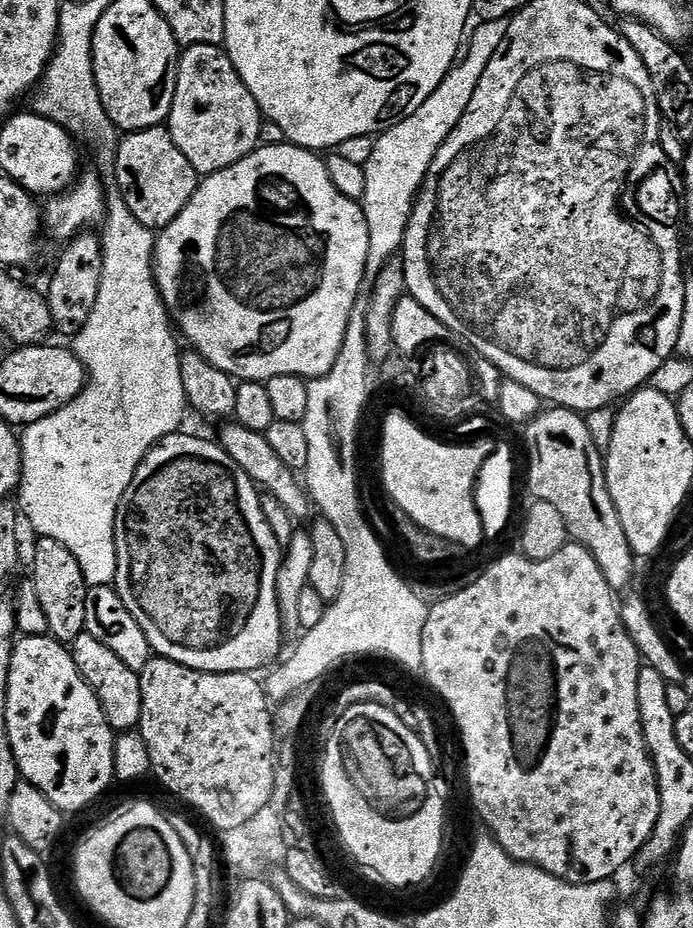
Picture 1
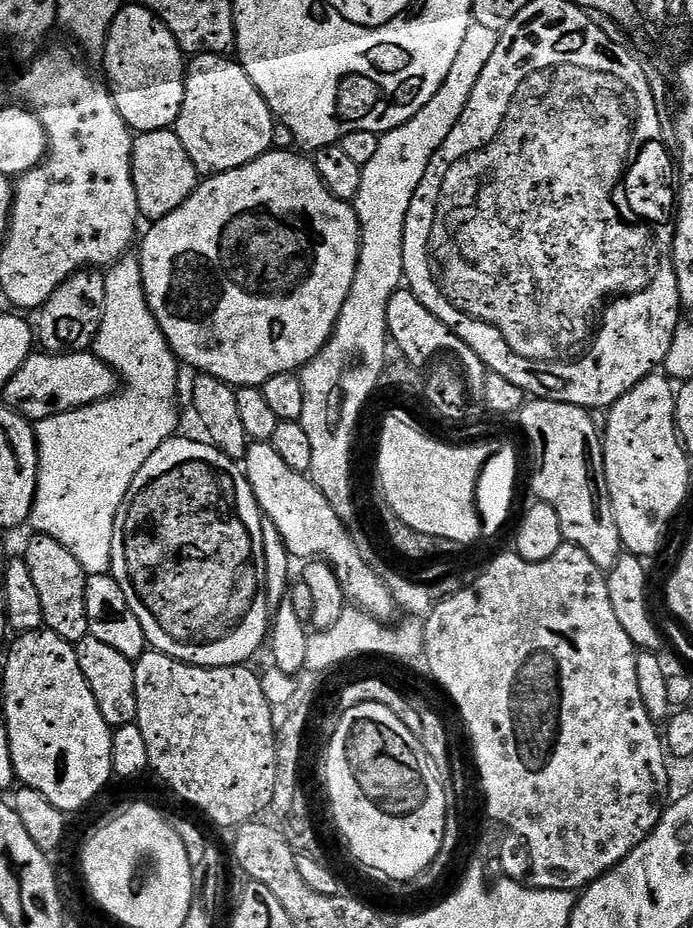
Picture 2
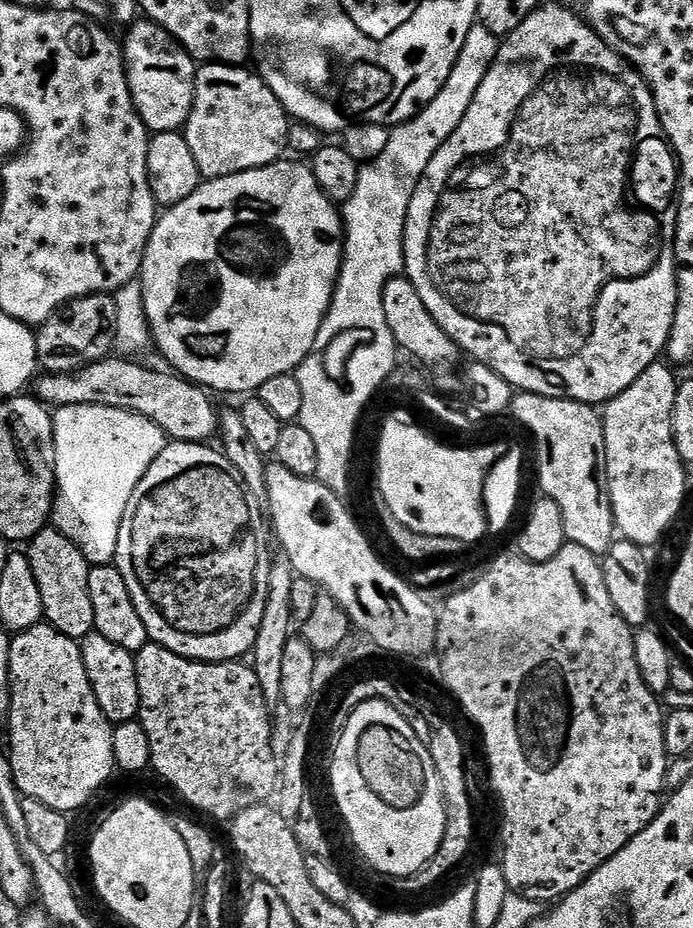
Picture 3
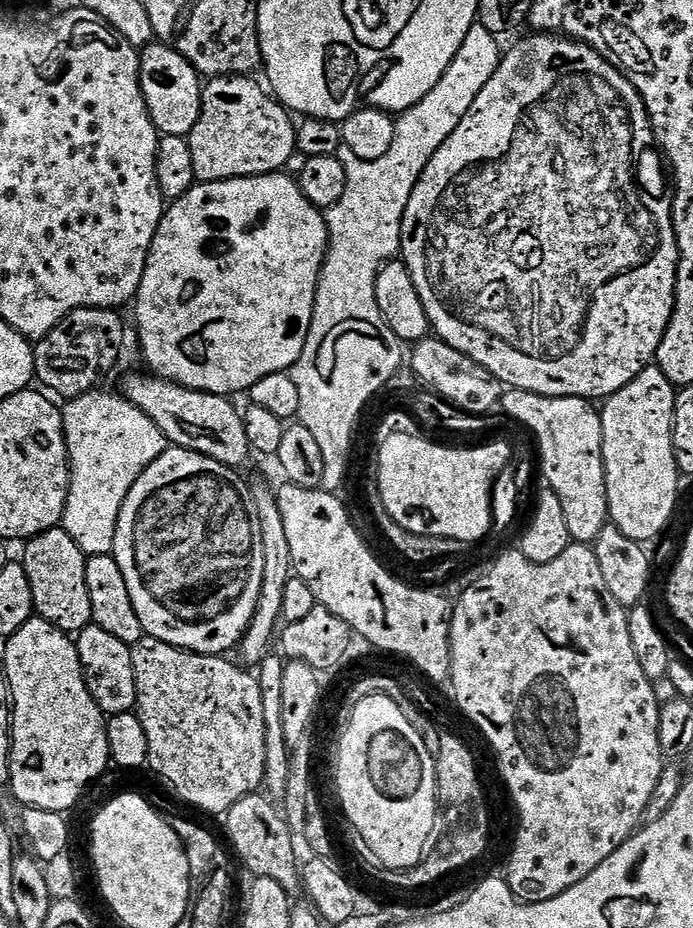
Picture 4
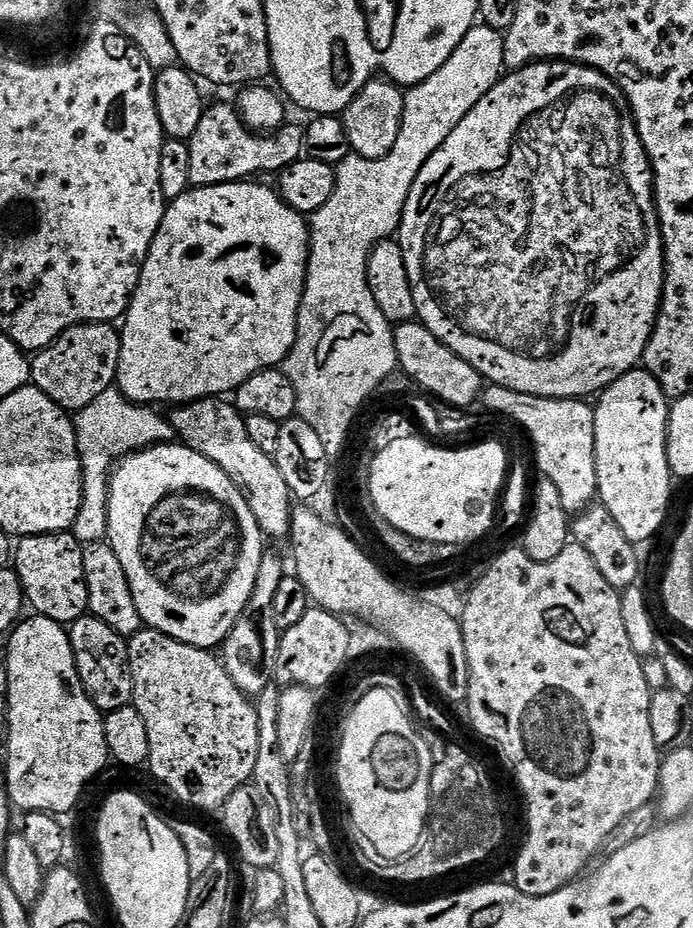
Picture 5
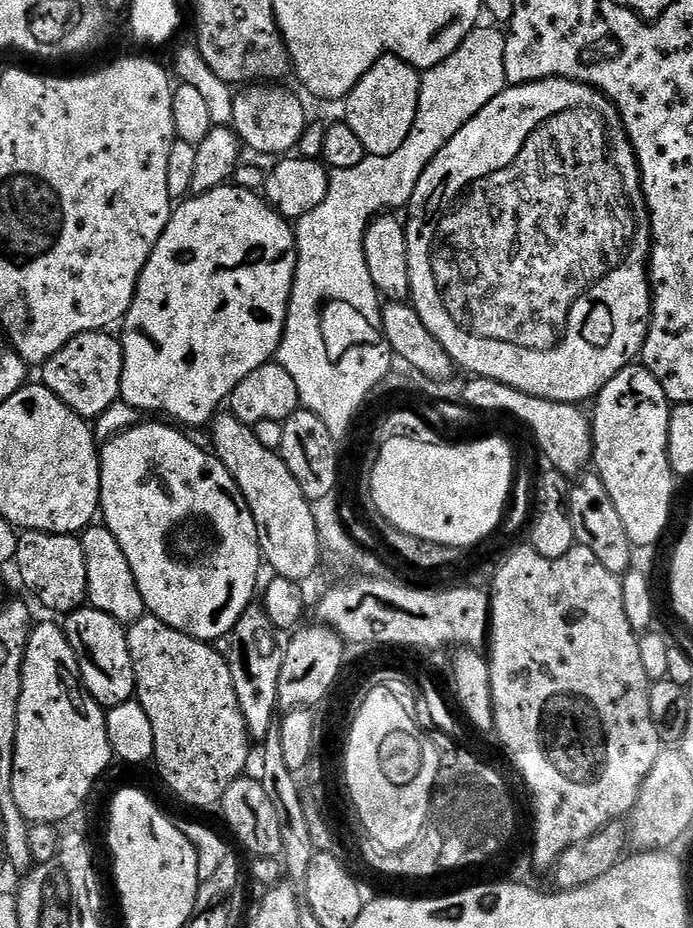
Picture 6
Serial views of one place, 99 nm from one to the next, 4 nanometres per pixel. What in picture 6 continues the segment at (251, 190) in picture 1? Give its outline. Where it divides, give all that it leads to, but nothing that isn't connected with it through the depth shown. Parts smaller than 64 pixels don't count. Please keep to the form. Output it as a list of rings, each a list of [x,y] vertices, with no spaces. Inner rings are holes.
[[[225,186],[209,192],[192,194],[172,209],[172,217],[162,230],[162,238],[154,246],[142,274],[138,278],[136,293],[132,299],[130,310],[124,315],[122,343],[124,346],[124,365],[122,366],[122,382],[120,383],[120,400],[135,408],[137,413],[161,412],[161,417],[171,418],[177,425],[189,424],[192,428],[211,425],[214,417],[221,411],[220,403],[227,401],[232,395],[234,386],[246,378],[246,374],[254,374],[258,366],[269,363],[279,353],[280,344],[284,341],[284,327],[288,321],[288,303],[292,297],[292,287],[296,277],[296,233],[293,225],[272,209],[259,191],[251,192],[248,188],[232,188]]]

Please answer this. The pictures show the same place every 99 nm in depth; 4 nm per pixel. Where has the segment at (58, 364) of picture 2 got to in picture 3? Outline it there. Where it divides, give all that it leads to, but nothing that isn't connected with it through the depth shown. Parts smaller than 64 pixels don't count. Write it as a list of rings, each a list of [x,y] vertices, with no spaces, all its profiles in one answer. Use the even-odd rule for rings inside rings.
[[[132,358],[112,359],[93,360],[72,372],[41,375],[35,381],[34,395],[41,404],[53,409],[97,404],[137,412],[150,418],[165,436],[176,442],[208,442],[211,436],[213,439],[217,435],[218,408],[212,405],[213,397],[199,384],[171,371],[159,372],[156,368],[135,364],[137,361]]]

